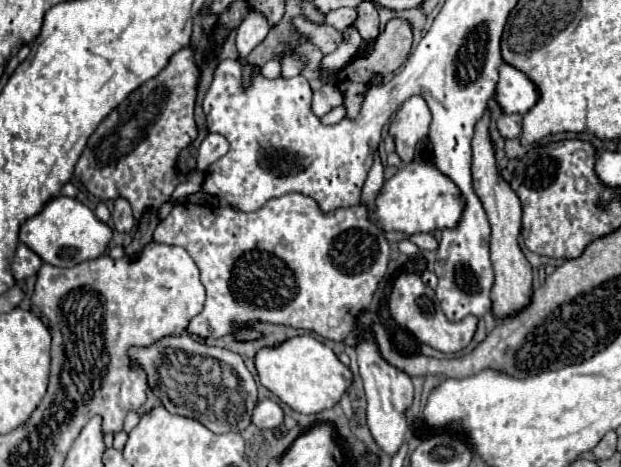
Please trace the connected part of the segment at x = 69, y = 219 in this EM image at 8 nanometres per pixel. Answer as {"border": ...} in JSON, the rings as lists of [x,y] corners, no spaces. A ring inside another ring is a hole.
{"border":[[[59,196],[21,226],[19,240],[37,252],[43,262],[59,268],[73,268],[81,262],[99,258],[107,250],[111,234],[113,230],[101,222],[85,204],[75,198]]]}

